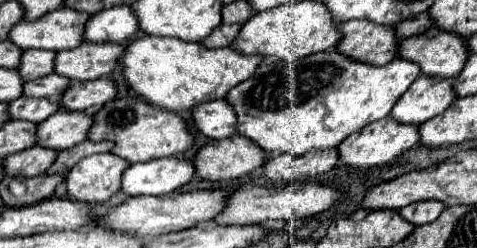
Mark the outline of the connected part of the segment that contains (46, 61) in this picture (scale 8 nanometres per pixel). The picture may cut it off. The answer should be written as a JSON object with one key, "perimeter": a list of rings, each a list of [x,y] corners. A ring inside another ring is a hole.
{"perimeter":[[[27,49],[23,53],[19,71],[25,81],[33,81],[37,77],[45,77],[53,73],[53,59],[55,51],[45,51],[45,49]]]}

